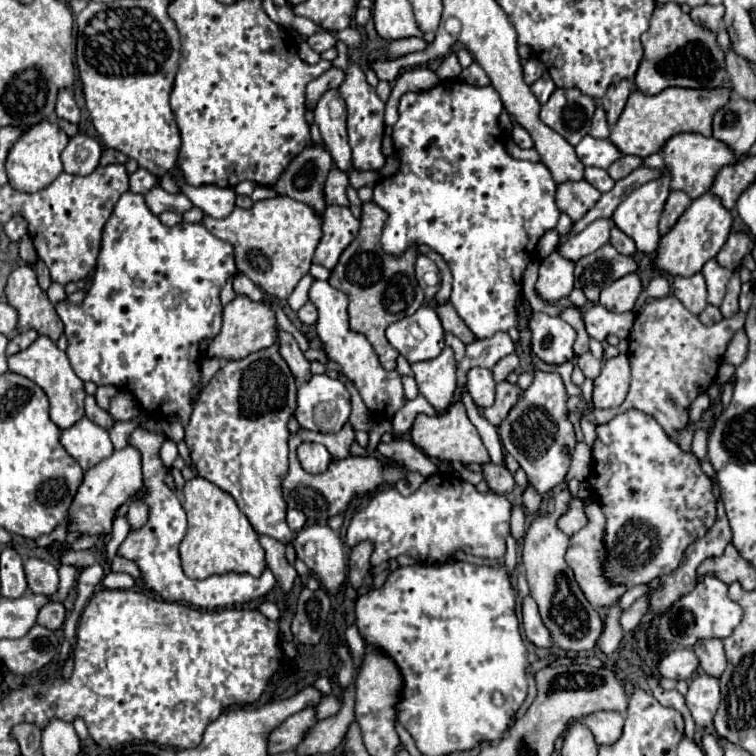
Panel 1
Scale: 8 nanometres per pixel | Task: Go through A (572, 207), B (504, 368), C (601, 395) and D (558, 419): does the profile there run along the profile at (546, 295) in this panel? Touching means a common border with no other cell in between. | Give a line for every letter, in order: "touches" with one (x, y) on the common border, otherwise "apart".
A: apart
B: apart
C: apart
D: apart

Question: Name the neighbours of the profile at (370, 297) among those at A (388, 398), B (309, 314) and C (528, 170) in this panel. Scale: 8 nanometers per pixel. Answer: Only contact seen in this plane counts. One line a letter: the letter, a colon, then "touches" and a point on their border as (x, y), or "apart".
A: touches (359, 331)
B: apart
C: touches (382, 230)

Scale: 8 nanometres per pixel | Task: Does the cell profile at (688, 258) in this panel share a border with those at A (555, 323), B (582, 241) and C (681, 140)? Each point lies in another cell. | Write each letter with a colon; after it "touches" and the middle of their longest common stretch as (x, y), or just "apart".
A: apart
B: apart
C: touches (700, 195)

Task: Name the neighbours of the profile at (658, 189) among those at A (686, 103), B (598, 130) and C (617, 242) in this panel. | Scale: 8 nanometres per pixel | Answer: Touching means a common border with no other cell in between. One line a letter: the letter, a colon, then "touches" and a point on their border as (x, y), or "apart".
A: apart
B: apart
C: touches (627, 235)

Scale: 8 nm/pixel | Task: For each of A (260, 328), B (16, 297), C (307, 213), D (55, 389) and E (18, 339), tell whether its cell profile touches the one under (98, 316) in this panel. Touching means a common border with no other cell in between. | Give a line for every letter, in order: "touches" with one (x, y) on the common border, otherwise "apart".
A: touches (220, 326)
B: touches (59, 318)
C: touches (226, 241)
D: touches (72, 367)
E: apart

